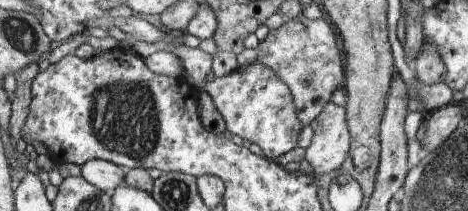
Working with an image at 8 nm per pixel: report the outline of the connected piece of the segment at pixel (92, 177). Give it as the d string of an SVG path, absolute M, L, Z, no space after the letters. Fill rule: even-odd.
M92 159L81 166L81 176L110 195L117 186L123 184L125 173L123 167L102 159Z

